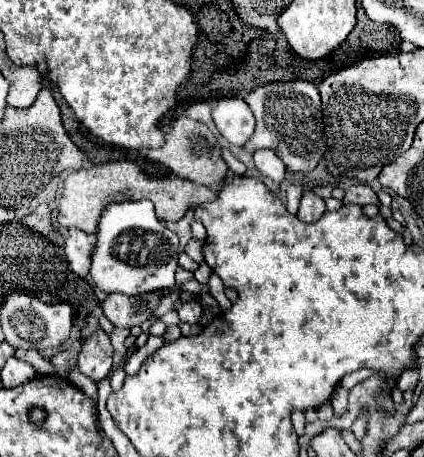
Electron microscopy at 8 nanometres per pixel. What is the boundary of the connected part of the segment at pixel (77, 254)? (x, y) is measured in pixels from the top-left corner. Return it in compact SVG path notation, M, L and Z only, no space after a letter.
M71 228L67 232L65 256L67 256L67 262L71 264L71 270L81 278L85 278L89 274L91 254L93 254L95 242L97 242L95 236L87 236L77 228Z

